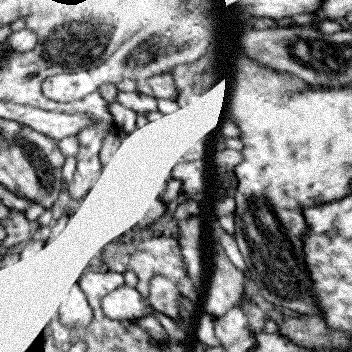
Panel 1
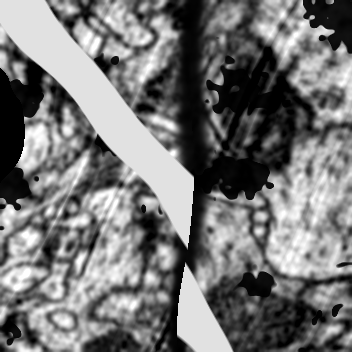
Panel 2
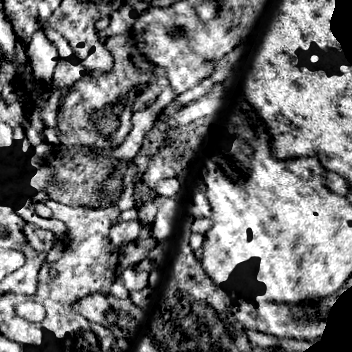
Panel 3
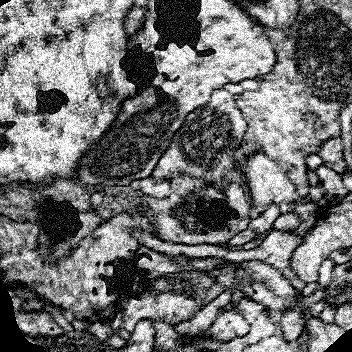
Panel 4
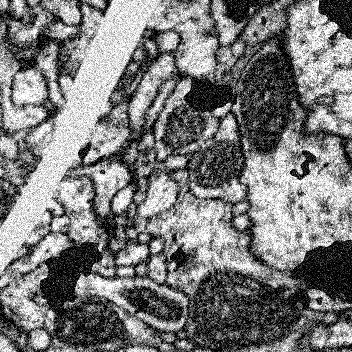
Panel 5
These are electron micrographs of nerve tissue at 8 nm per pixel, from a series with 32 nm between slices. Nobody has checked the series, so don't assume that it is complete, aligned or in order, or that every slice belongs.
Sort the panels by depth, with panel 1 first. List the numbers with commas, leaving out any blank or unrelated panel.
1, 5, 4, 2, 3

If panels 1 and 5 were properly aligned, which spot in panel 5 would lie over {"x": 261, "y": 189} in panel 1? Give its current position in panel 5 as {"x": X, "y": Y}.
{"x": 265, "y": 152}

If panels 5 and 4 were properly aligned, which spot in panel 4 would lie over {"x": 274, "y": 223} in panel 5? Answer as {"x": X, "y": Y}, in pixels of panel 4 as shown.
{"x": 229, "y": 65}

